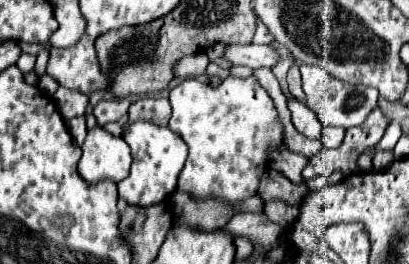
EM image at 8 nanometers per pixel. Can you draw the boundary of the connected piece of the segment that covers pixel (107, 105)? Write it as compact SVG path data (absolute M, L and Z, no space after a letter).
M99 100L93 108L93 114L97 118L99 126L105 126L107 122L115 122L127 114L127 100Z

